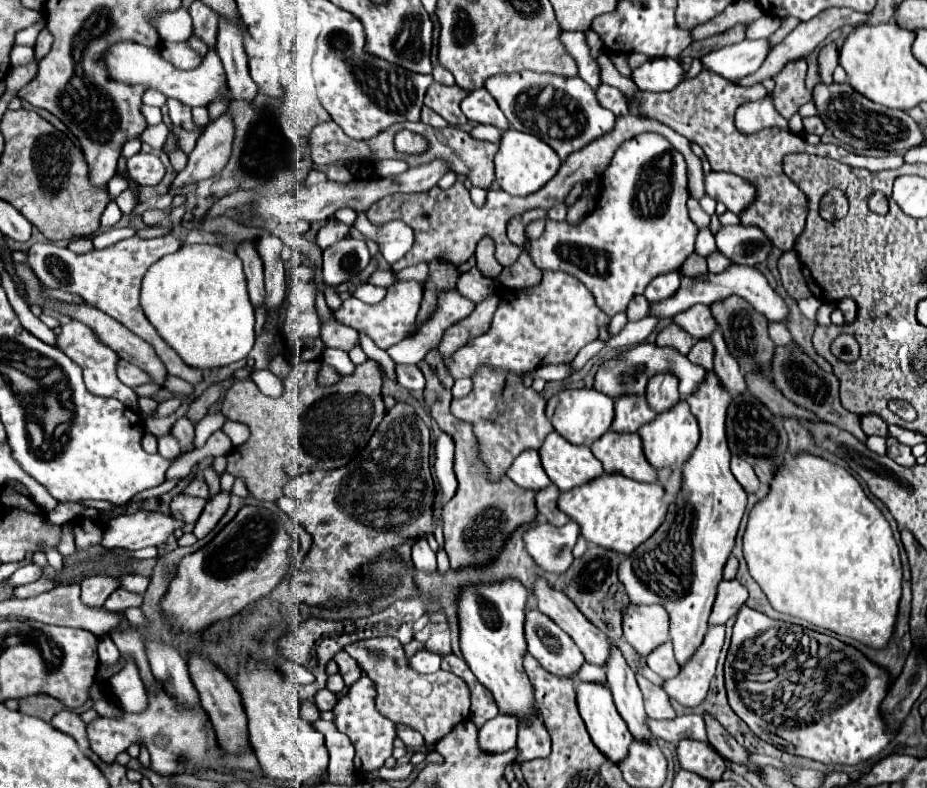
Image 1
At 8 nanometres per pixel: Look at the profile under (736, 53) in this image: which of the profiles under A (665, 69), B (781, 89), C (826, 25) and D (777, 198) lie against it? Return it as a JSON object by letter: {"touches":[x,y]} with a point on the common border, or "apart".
{"A":"apart","B":"apart","C":{"touches":[757,69]},"D":{"touches":[719,75]}}

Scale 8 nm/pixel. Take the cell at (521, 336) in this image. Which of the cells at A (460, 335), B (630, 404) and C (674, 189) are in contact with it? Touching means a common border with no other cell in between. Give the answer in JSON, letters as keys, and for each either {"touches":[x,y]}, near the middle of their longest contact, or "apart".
{"A":{"touches":[483,333]},"B":"apart","C":{"touches":[584,285]}}

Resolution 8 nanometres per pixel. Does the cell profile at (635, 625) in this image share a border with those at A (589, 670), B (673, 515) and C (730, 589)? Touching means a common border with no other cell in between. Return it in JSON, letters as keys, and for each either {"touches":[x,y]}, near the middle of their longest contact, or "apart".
{"A":"apart","B":{"touches":[664,609]},"C":"apart"}

